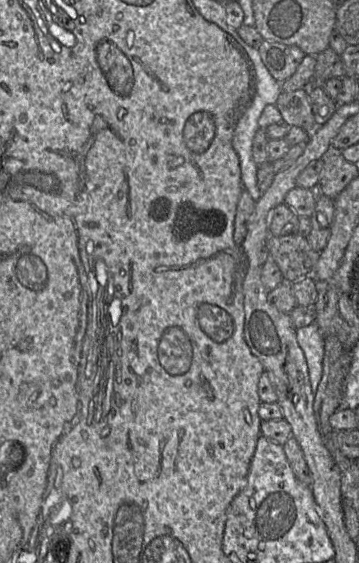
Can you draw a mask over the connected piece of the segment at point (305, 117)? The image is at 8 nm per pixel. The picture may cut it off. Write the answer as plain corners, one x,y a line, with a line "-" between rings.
308,89
282,92
275,103
283,122
289,126
303,128
313,132
318,126
315,122

